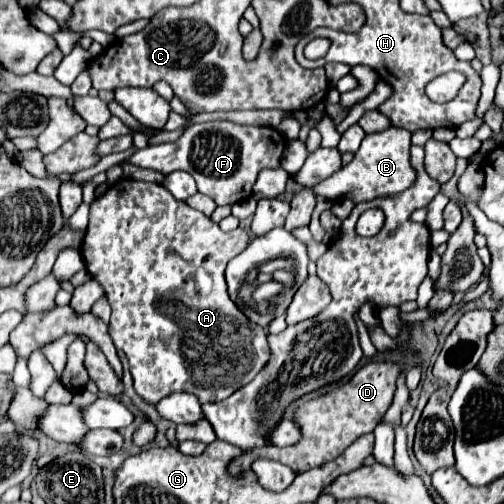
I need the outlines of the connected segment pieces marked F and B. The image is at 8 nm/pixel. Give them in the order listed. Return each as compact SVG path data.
M226 120L192 124L174 142L136 150L126 162L138 168L152 168L164 176L184 170L194 176L198 192L210 196L218 206L236 204L252 194L252 186L262 168L278 168L286 138L268 126L242 126Z
M390 126L384 132L366 134L362 140L362 146L354 160L346 166L334 172L330 178L316 184L312 190L314 194L320 194L330 200L352 200L354 204L374 200L386 194L398 194L412 186L416 180L416 172L410 166L410 132Z

